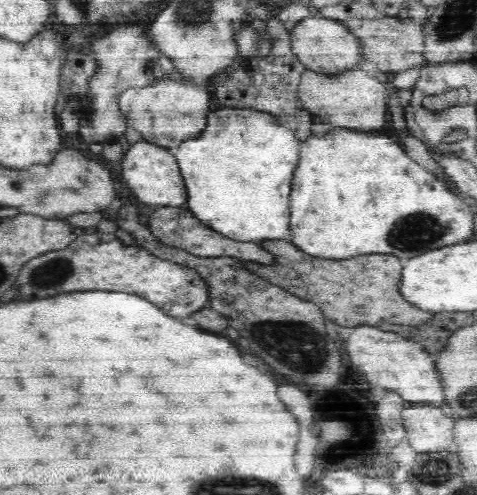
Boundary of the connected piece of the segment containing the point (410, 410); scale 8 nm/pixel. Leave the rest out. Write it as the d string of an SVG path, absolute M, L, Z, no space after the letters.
M432 402L410 403L402 411L406 437L416 453L450 450L455 444L454 419L444 415L442 406Z

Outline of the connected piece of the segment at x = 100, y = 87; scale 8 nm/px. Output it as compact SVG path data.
M137 23L120 24L113 31L96 39L90 51L101 64L101 71L91 80L91 97L94 101L94 118L90 122L84 121L82 126L78 126L77 133L84 142L92 140L104 140L110 134L118 137L122 135L127 127L126 119L119 110L119 96L126 88L143 87L144 85L154 84L165 76L165 72L160 67L159 57L161 52L155 44L151 43L144 29Z

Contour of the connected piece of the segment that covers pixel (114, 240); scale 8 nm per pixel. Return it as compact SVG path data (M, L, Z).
M100 231L81 234L64 248L34 256L23 264L17 278L20 292L26 300L32 300L32 296L56 296L60 292L80 288L104 288L140 295L167 316L176 319L191 317L194 312L209 308L212 302L207 277L195 268L156 256L144 242L124 246L115 233Z

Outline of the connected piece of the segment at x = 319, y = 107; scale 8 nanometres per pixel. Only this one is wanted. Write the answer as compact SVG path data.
M361 62L340 72L320 73L306 69L299 80L297 95L302 107L309 112L389 112L388 98L392 98L380 74L362 70Z

